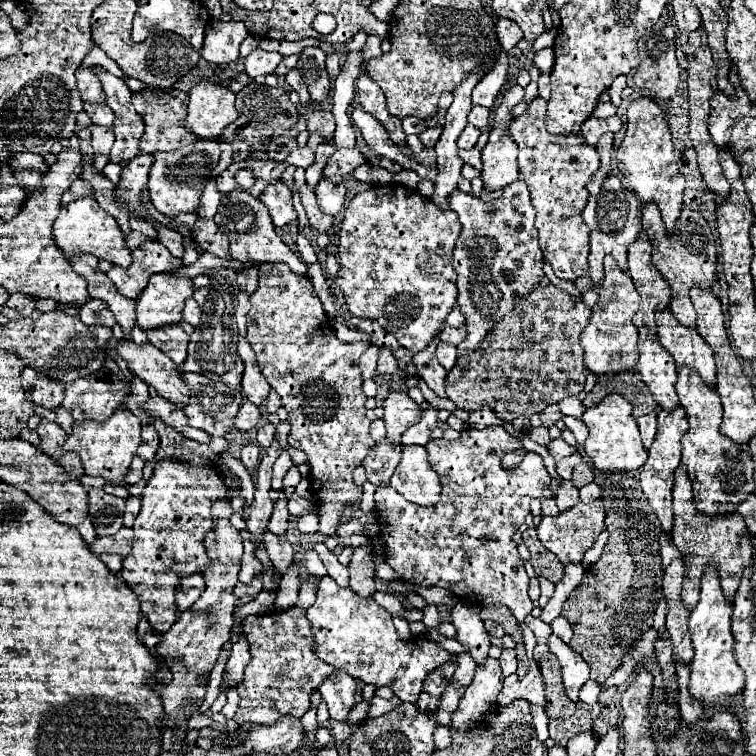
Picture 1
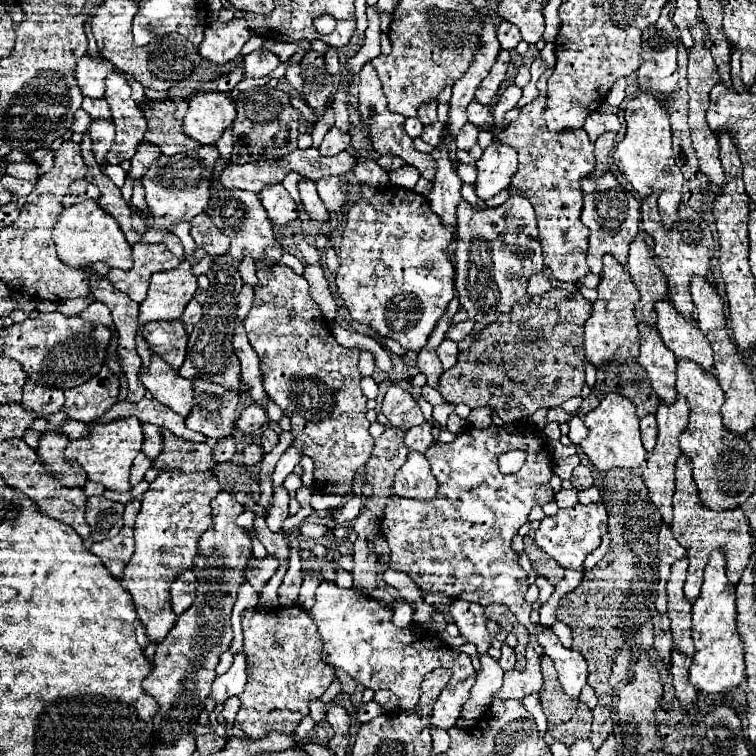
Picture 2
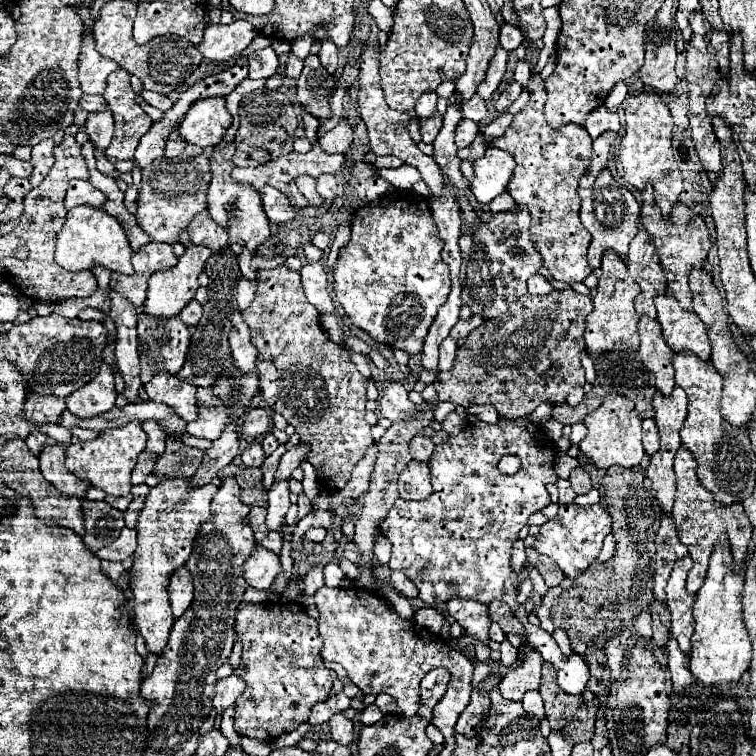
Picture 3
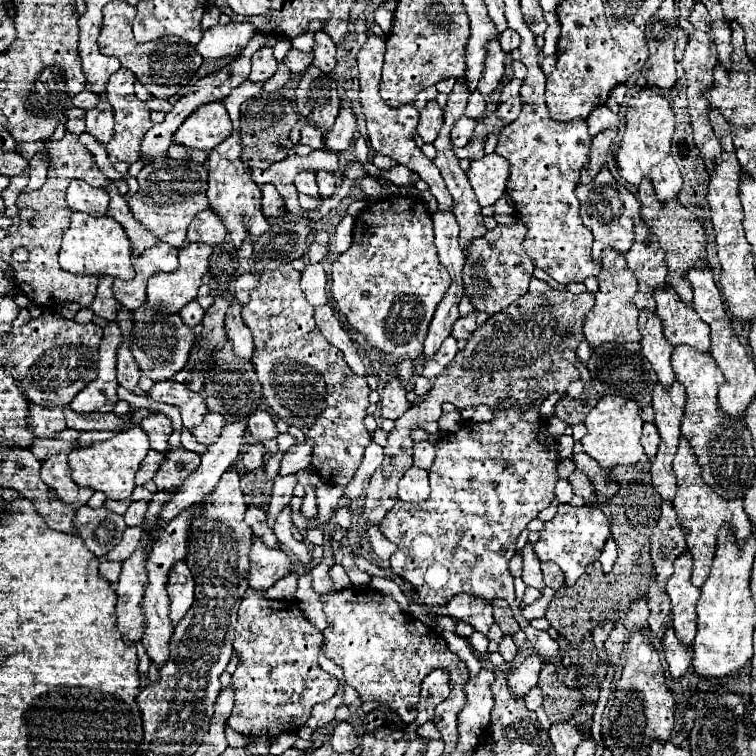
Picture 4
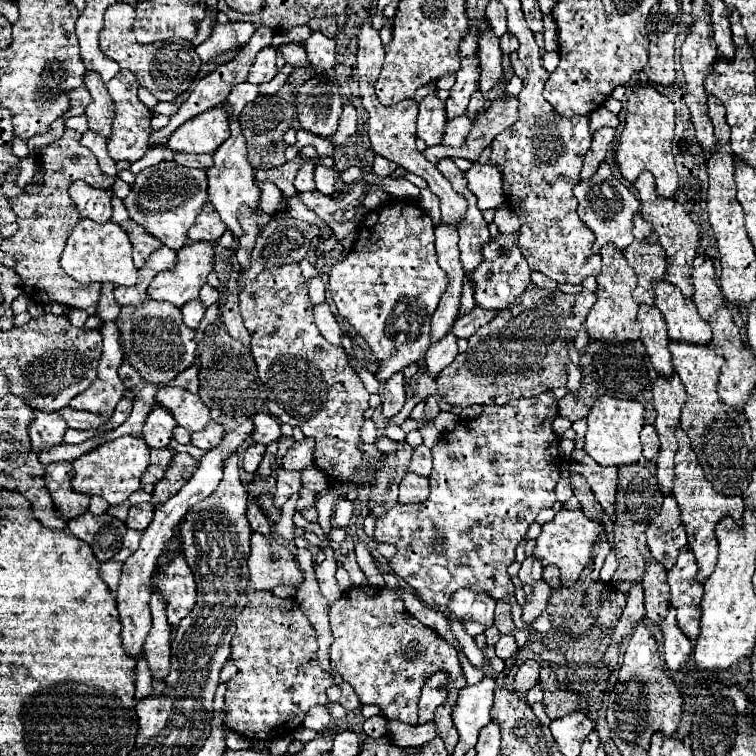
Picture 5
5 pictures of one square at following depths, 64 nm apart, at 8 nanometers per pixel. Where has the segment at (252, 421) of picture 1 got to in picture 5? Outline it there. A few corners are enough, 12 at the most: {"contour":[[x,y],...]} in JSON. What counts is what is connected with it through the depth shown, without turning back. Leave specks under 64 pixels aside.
{"contour":[[270,414],[254,416],[254,442],[268,446],[280,436]]}

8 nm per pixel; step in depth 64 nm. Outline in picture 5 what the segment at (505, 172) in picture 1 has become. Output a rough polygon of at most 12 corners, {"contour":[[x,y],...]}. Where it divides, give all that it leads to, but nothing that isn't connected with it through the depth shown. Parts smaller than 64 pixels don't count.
{"contour":[[474,164],[464,174],[480,210],[504,202],[496,166]]}

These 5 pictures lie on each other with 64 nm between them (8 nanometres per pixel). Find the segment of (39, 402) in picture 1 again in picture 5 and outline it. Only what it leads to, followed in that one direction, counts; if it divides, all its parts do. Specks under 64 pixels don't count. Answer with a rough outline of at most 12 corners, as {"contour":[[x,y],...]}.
{"contour":[[38,414],[28,428],[34,452],[62,444],[66,422]]}

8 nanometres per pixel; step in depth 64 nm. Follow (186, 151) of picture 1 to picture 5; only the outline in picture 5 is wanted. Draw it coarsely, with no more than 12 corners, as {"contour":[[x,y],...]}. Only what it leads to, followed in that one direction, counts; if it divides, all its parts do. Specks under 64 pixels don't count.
{"contour":[[160,162],[136,174],[130,220],[180,250],[206,172]]}

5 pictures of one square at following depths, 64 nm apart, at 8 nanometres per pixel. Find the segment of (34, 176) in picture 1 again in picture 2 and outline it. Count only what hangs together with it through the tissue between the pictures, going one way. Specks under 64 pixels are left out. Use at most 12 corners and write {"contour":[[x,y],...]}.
{"contour":[[32,162],[6,164],[14,178],[36,182],[38,166]]}

